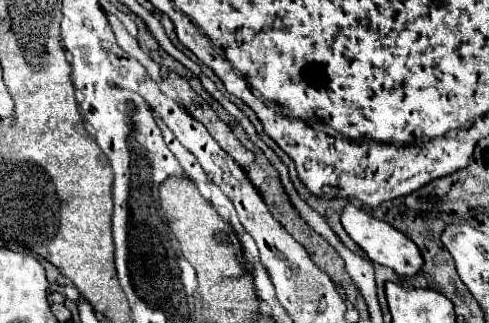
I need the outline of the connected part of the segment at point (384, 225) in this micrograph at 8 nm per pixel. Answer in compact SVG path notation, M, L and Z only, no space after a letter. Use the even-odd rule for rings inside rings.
M348 202L344 206L344 210L342 210L342 226L350 234L350 238L368 254L368 258L372 262L384 264L384 266L392 268L400 276L414 276L420 270L422 258L420 258L418 246L406 234L402 234L396 228L392 228L388 222L382 222L382 220L370 216L362 208L358 208L352 202Z

